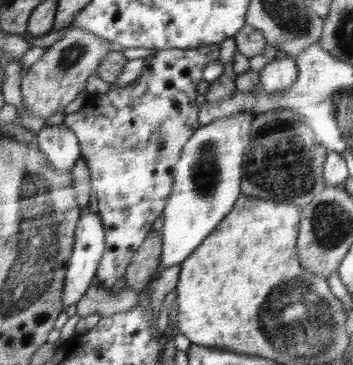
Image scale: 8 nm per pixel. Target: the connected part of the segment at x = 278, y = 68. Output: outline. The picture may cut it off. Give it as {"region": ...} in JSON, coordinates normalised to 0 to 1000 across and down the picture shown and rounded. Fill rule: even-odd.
{"region":[[[807,153],[759,170],[734,200],[745,247],[773,263],[779,252],[799,252],[836,230],[844,186],[833,156]]]}

